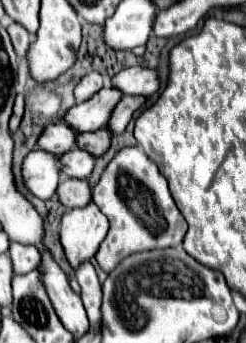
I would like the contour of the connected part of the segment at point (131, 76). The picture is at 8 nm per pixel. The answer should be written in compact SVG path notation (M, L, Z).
M125 68L111 78L111 86L127 96L151 96L159 88L157 72L149 68Z

